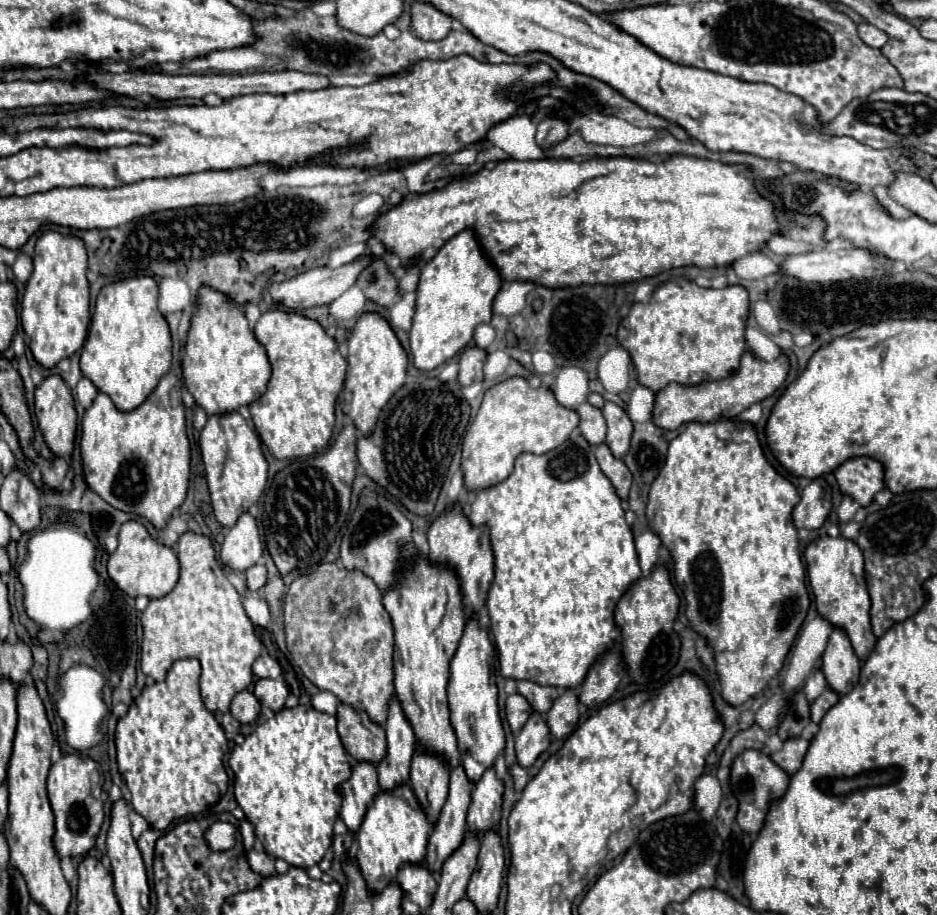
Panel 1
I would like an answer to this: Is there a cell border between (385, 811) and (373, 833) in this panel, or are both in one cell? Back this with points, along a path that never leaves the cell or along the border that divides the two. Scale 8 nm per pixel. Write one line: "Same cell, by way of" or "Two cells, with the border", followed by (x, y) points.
Same cell, by way of (373, 820)

